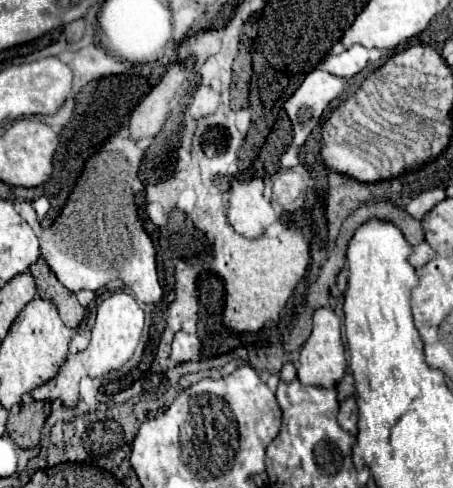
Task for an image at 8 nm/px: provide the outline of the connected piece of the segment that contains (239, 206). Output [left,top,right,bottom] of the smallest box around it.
[228,178,278,238]

